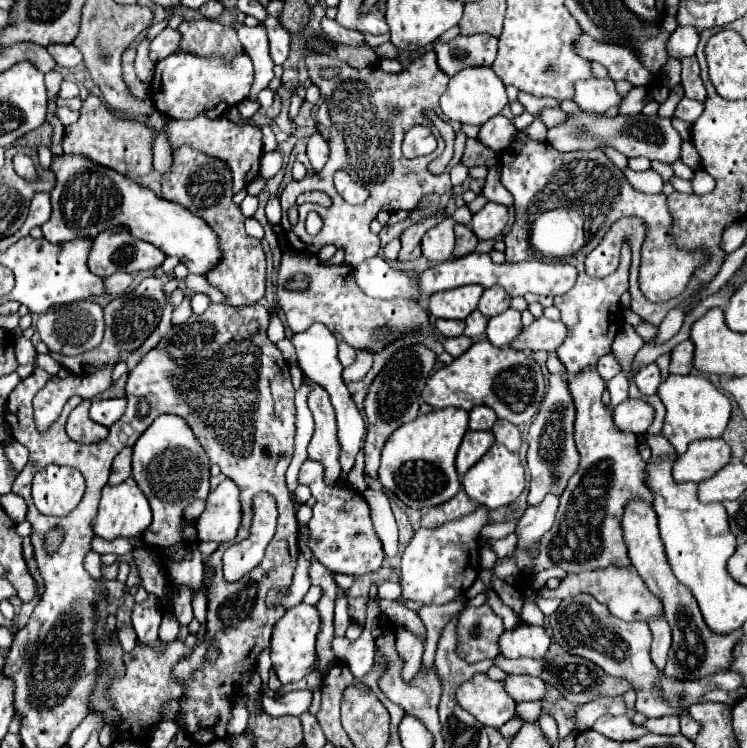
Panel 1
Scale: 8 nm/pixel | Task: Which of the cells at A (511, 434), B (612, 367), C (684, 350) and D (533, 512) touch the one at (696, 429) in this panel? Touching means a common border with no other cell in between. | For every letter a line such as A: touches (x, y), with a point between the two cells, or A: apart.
A: apart
B: apart
C: touches (679, 374)
D: apart

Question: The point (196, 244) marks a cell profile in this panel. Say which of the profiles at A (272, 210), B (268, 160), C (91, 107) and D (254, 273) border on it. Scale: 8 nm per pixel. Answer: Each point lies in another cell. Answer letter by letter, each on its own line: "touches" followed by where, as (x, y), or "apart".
A: apart
B: apart
C: touches (101, 166)
D: touches (206, 222)

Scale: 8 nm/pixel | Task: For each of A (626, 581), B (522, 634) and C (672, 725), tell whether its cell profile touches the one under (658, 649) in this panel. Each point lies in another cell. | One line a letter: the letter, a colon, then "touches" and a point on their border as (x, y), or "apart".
A: touches (655, 618)
B: apart
C: apart

